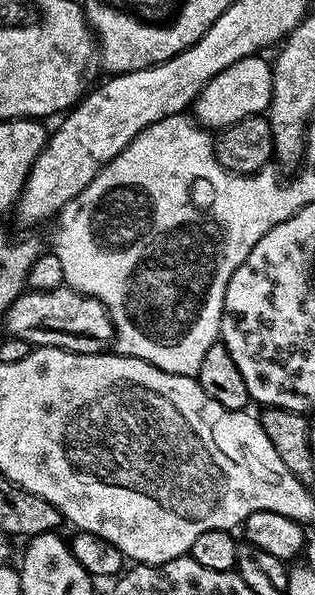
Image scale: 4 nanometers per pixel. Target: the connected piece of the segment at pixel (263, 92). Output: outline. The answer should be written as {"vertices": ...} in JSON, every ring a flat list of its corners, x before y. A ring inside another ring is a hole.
{"vertices":[[255,54,244,58,216,74,202,87,202,93,192,105,193,115,199,125,210,130,221,130,244,118,267,111,272,98,273,70,271,61,266,61,264,57,265,55]]}

